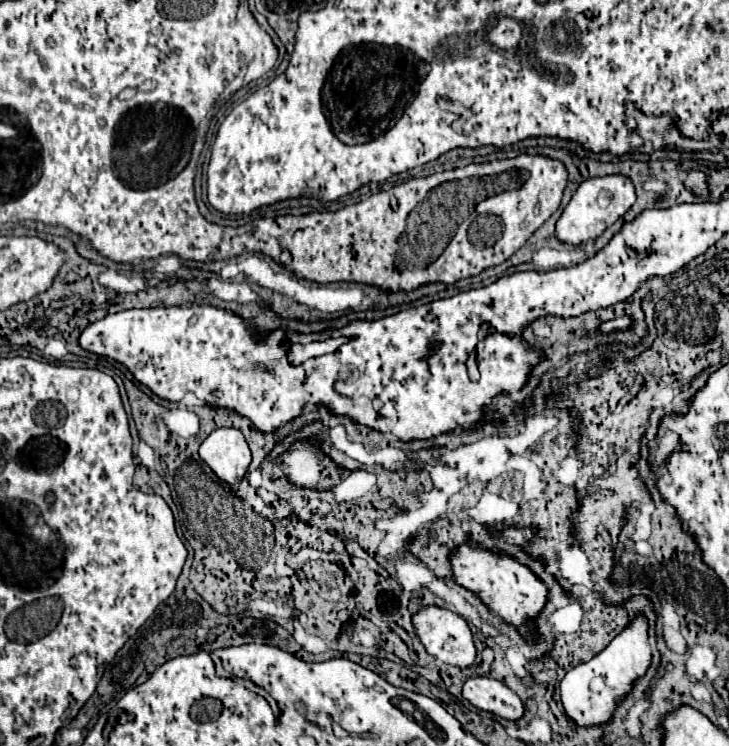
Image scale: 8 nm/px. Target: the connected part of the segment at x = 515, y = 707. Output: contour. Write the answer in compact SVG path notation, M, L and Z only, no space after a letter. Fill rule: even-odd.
M469 677L463 687L463 697L477 709L509 721L519 721L525 715L523 701L509 687L491 677Z

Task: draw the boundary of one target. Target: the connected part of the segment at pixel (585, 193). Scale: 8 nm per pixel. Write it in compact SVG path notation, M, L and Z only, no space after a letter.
M607 175L607 177L591 177L579 185L579 189L573 193L569 205L565 207L563 215L557 221L555 237L561 243L587 243L591 239L597 239L609 225L613 225L619 217L623 217L631 205L635 203L635 189L631 179L623 175Z

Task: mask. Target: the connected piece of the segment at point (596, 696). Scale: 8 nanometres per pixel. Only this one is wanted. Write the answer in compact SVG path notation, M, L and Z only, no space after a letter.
M637 613L629 625L591 661L573 667L563 681L561 701L567 717L579 727L603 727L611 723L615 709L619 703L631 693L631 687L637 679L641 679L651 665L651 647L649 647L649 623L643 613Z

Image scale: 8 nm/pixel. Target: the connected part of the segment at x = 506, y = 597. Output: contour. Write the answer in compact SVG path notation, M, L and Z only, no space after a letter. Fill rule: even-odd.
M467 539L461 545L457 545L451 551L449 561L453 581L457 585L475 593L489 611L495 611L505 623L517 627L525 641L533 643L539 639L535 619L539 619L541 609L547 603L547 583L543 583L537 575L533 575L533 571L527 565L517 563L517 559L511 555L485 549L477 545L473 539Z

